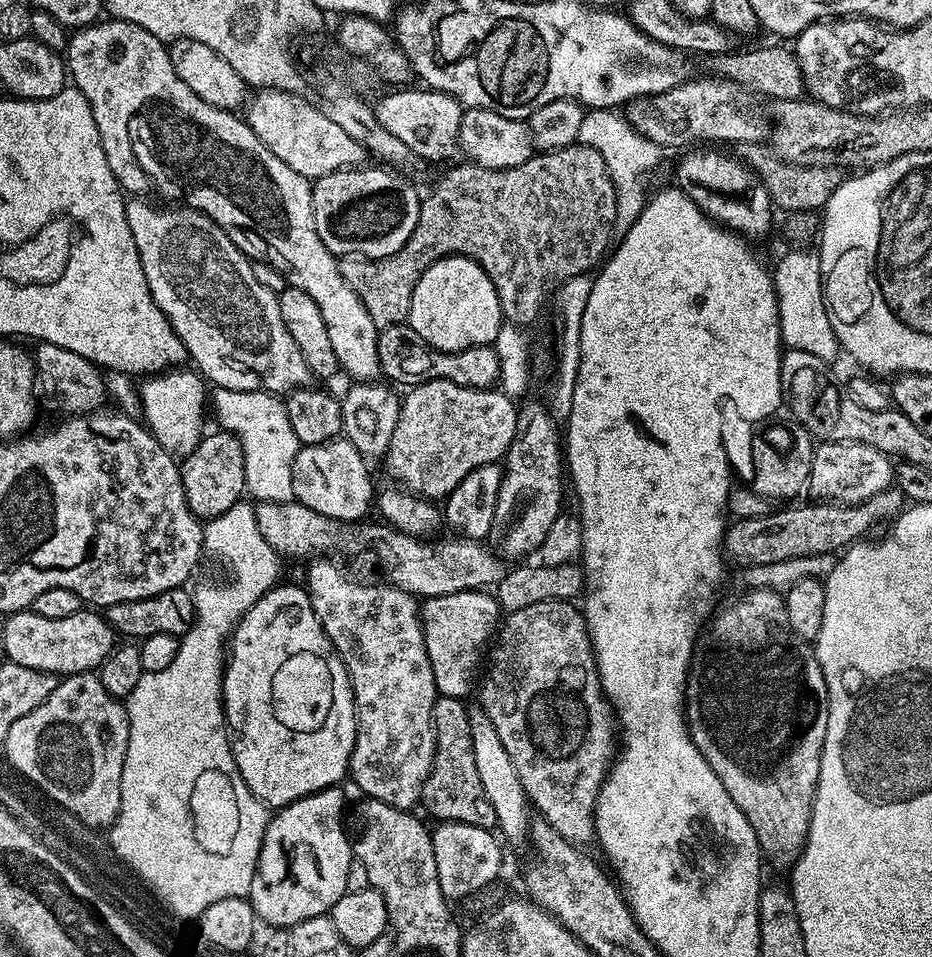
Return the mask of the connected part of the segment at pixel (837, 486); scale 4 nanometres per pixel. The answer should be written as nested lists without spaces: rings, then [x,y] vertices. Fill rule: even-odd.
[[[825,440],[815,445],[808,481],[808,490],[815,495],[813,496],[815,499],[837,504],[857,504],[874,498],[874,494],[893,487],[893,484],[894,460],[882,450],[874,450],[874,446],[866,446],[862,442],[849,440]]]

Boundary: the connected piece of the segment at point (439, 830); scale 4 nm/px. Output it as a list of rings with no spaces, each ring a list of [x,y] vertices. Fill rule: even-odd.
[[[449,820],[435,826],[437,828],[431,829],[434,863],[438,866],[438,886],[442,886],[445,898],[452,902],[463,901],[464,897],[485,888],[497,879],[495,876],[500,872],[500,863],[503,862],[504,856],[500,853],[501,841],[495,831]]]

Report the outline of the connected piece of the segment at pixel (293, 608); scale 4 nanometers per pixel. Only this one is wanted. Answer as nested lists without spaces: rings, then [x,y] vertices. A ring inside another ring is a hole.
[[[287,582],[277,584],[265,596],[258,598],[258,602],[254,602],[254,606],[250,606],[248,613],[236,624],[226,648],[224,720],[228,723],[234,762],[238,762],[238,770],[242,774],[246,786],[262,803],[267,804],[269,809],[279,810],[315,792],[335,788],[341,783],[340,779],[343,776],[345,779],[349,775],[350,758],[356,737],[356,703],[352,693],[352,683],[348,677],[348,671],[344,668],[342,658],[337,654],[336,647],[332,645],[332,639],[328,637],[326,630],[314,614],[314,606],[308,597],[307,587],[300,585],[299,588],[298,585],[287,584]]]

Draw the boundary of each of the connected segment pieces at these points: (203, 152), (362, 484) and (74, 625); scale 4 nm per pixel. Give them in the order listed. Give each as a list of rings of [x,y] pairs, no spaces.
[[[111,18],[101,19],[89,27],[73,31],[68,37],[68,47],[66,49],[67,75],[74,87],[86,98],[86,102],[90,102],[90,110],[94,110],[94,122],[98,122],[98,134],[102,138],[102,150],[106,150],[106,162],[110,162],[110,170],[115,174],[121,189],[128,194],[139,193],[136,191],[140,188],[141,172],[148,179],[149,186],[157,188],[162,195],[169,196],[172,199],[169,201],[183,202],[187,207],[197,208],[200,212],[207,214],[212,221],[222,226],[222,230],[230,238],[230,242],[237,244],[246,253],[249,260],[253,262],[261,260],[270,266],[274,266],[274,270],[278,270],[278,274],[284,276],[287,287],[303,290],[305,294],[310,294],[310,298],[314,298],[318,311],[322,314],[322,322],[326,322],[326,334],[330,338],[330,346],[334,346],[334,354],[338,358],[343,375],[353,376],[351,379],[356,382],[375,381],[380,376],[380,363],[378,362],[378,338],[380,333],[374,318],[370,318],[366,306],[362,306],[362,298],[358,298],[358,294],[354,294],[354,290],[350,290],[350,286],[342,278],[338,257],[330,250],[326,250],[322,238],[318,238],[318,230],[314,226],[312,184],[308,177],[298,174],[298,170],[290,170],[290,166],[286,166],[286,162],[282,162],[282,158],[278,158],[272,153],[258,138],[258,134],[254,134],[254,130],[249,126],[247,119],[240,117],[239,120],[235,111],[210,106],[210,102],[202,102],[202,98],[198,98],[198,94],[194,94],[194,90],[190,90],[190,86],[186,86],[186,82],[182,82],[182,78],[178,78],[178,74],[174,70],[174,62],[170,62],[168,49],[169,45],[165,41],[159,40],[154,34],[150,34],[150,30],[142,30],[142,26],[137,24]]]
[[[346,438],[327,440],[321,444],[305,444],[294,458],[292,485],[295,503],[306,506],[331,520],[360,522],[374,504],[369,461]]]
[[[16,610],[4,624],[4,652],[8,655],[5,657],[18,666],[52,672],[58,678],[99,669],[117,640],[117,633],[112,631],[107,619],[88,610],[70,614],[70,618],[42,618],[42,614],[31,610]]]

